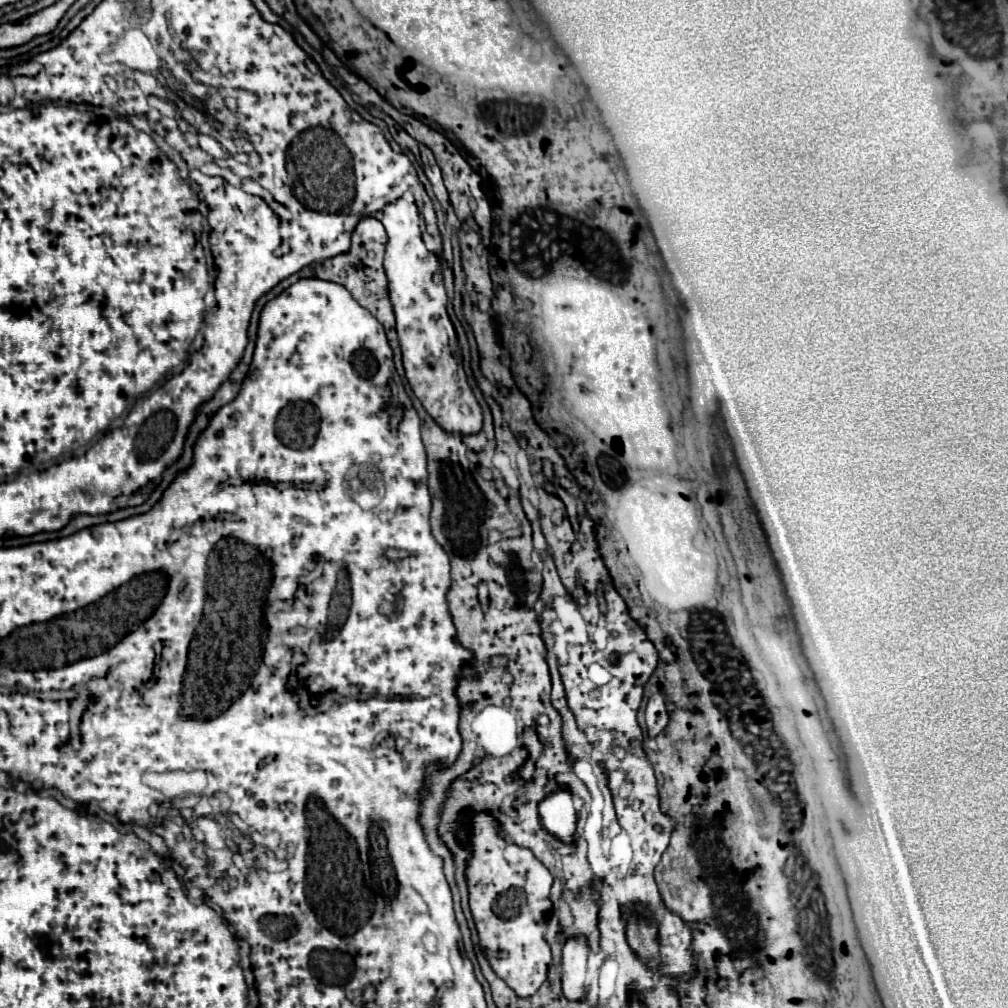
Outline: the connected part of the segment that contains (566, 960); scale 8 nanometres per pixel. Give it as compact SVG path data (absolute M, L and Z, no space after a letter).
M570 938L562 948L562 990L568 1000L580 1000L586 990L586 960L588 944Z

